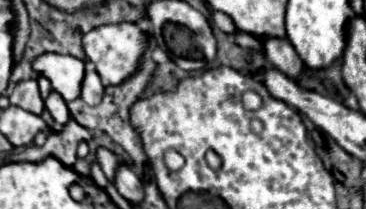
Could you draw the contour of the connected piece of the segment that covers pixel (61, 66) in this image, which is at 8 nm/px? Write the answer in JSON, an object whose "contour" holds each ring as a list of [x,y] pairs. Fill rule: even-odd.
{"contour":[[[44,53],[44,57],[36,57],[32,61],[32,69],[46,77],[56,93],[60,93],[66,101],[80,97],[80,85],[84,79],[84,63],[72,55]]]}

